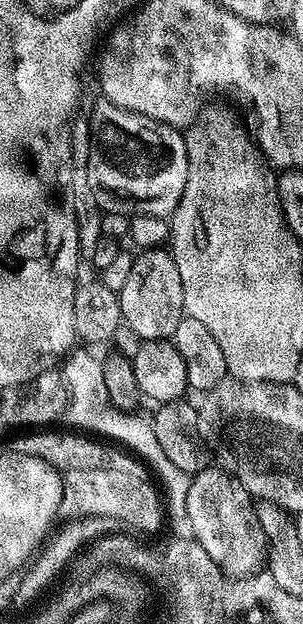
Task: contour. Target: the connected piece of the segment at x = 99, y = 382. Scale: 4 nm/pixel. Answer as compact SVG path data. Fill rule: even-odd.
M70 351L59 368L61 375L65 377L65 385L69 391L67 420L73 423L70 425L82 433L96 434L106 441L124 446L134 457L140 458L142 456L153 467L154 473L152 472L152 475L156 477L163 489L163 500L167 505L168 515L170 512L171 515L178 516L178 518L184 517L187 506L187 490L191 479L190 473L173 466L170 459L163 454L162 447L159 446L159 441L155 438L153 421L148 415L146 417L136 416L138 414L136 411L116 408L111 402L111 398L107 398L107 386L103 382L101 360L89 353L92 351L77 351Z

